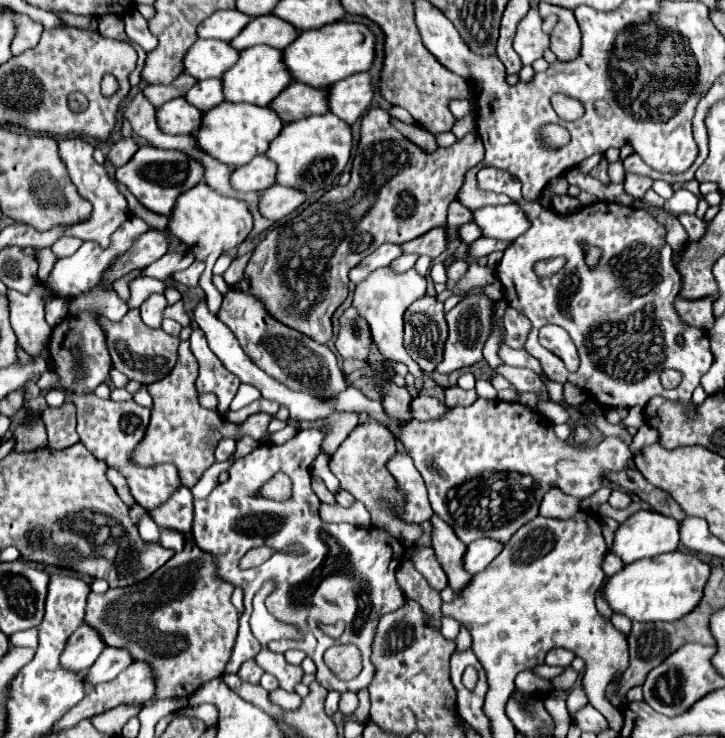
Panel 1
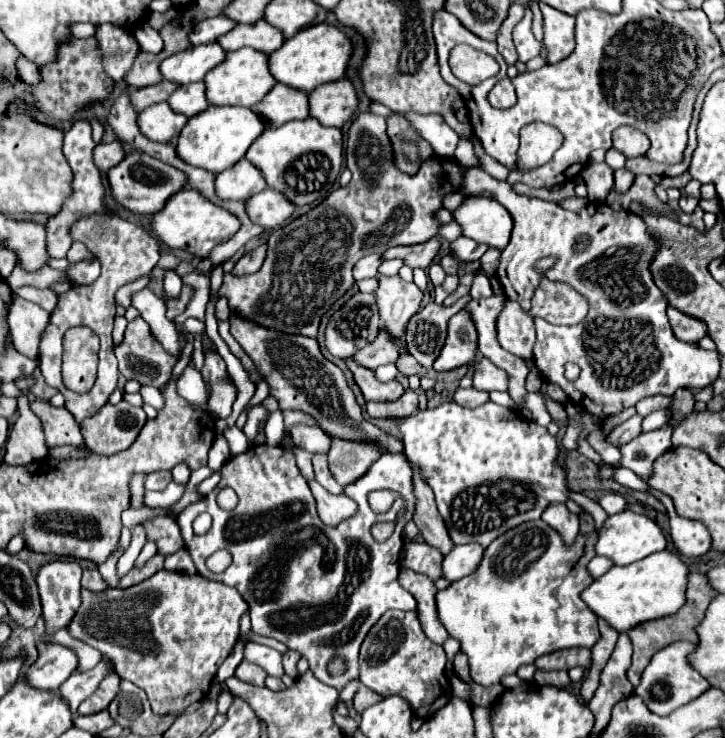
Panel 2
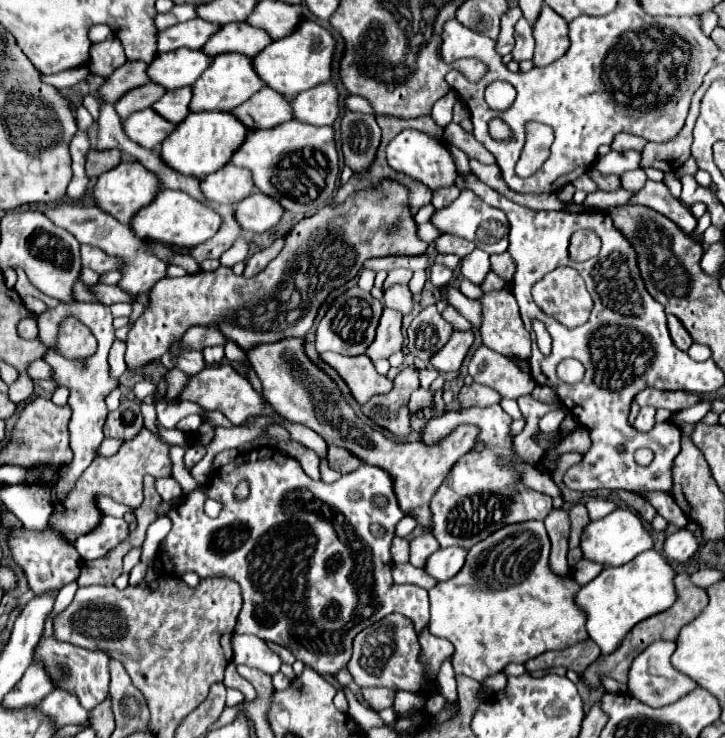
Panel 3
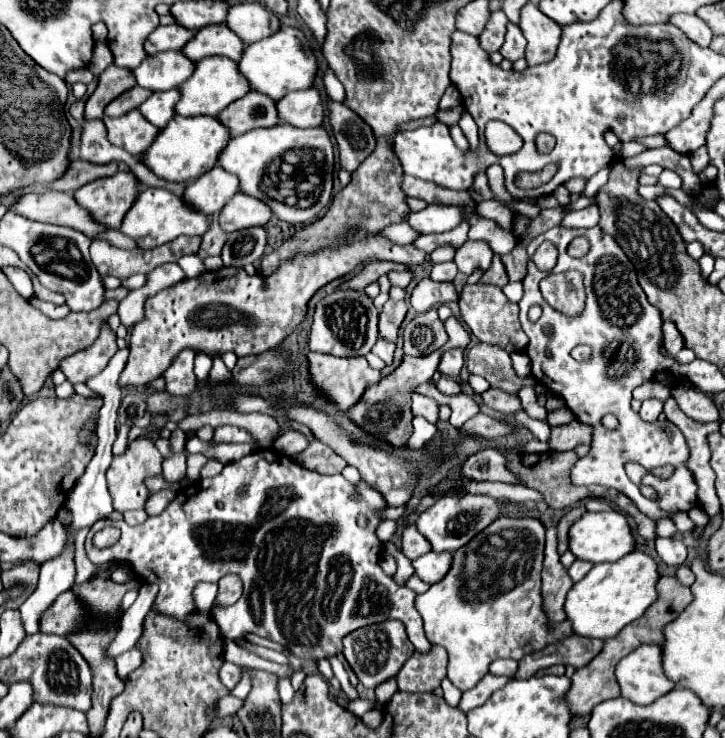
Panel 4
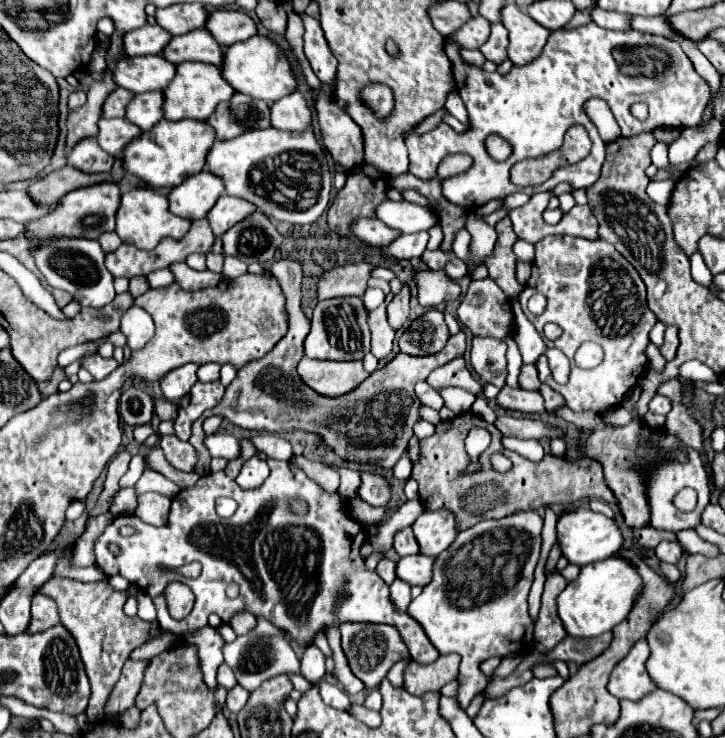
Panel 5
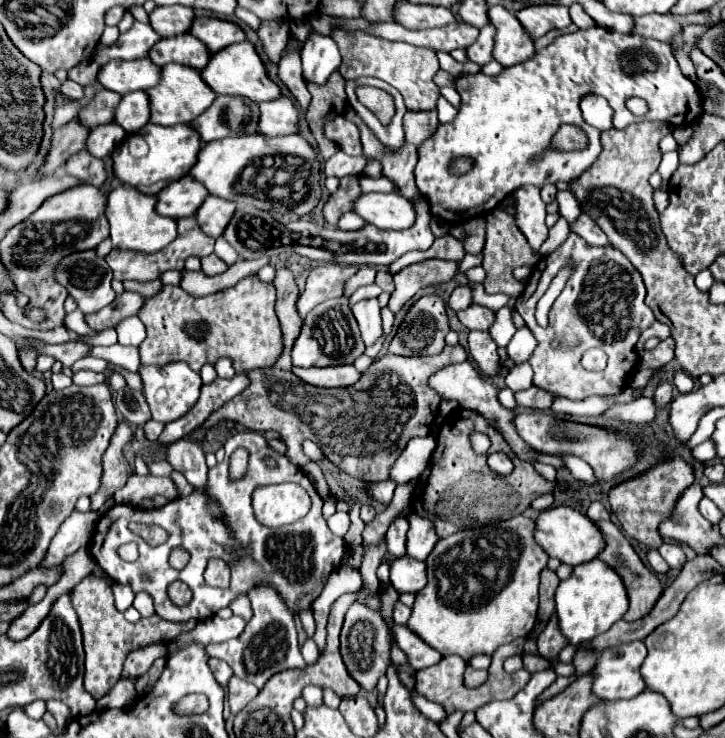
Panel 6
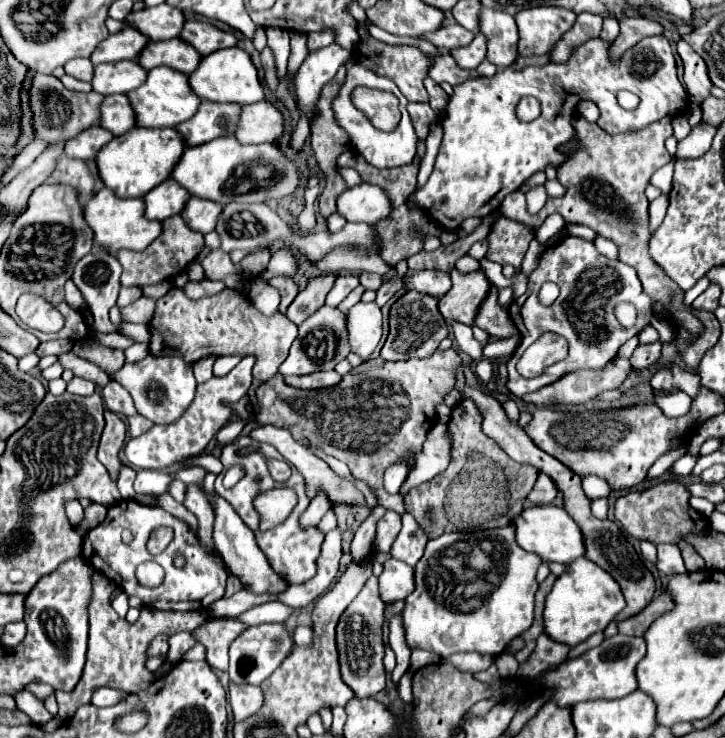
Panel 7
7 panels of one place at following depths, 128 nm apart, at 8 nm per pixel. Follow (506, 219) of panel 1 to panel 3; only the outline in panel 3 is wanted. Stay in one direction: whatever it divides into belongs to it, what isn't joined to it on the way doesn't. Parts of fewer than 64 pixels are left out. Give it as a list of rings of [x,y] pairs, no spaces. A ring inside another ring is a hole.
[[[462,188],[458,200],[454,200],[450,206],[440,208],[432,214],[430,222],[444,234],[456,234],[462,236],[470,242],[474,242],[476,246],[480,246],[484,252],[488,254],[502,254],[508,248],[508,220],[504,216],[504,212],[500,212],[498,208],[492,208],[488,204],[484,204],[484,200],[480,200],[480,196],[476,196],[470,188]],[[486,222],[498,222],[504,230],[504,236],[500,234],[498,240],[494,240],[494,236],[490,234],[490,246],[482,244],[476,236],[478,228]]]

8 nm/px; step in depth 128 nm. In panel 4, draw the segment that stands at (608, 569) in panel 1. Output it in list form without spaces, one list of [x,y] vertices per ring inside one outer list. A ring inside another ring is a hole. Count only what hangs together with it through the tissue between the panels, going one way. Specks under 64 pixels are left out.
[[[574,560],[574,564],[568,568],[568,574],[574,582],[580,582],[590,572],[590,568],[592,568],[592,564],[588,564],[584,560]]]

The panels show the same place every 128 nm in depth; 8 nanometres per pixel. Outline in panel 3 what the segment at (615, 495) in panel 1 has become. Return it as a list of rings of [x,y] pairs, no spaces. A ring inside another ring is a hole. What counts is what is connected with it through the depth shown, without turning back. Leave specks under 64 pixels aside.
[[[592,498],[586,502],[586,508],[590,512],[590,520],[598,520],[604,518],[606,514],[616,510],[616,504],[612,500],[602,500],[602,498]]]

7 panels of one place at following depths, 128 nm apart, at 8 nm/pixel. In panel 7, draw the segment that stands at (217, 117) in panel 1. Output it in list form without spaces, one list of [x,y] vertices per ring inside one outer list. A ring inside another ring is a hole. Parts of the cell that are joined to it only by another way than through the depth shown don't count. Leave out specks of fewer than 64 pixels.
[[[132,128],[100,148],[96,154],[96,168],[104,186],[116,196],[142,198],[152,186],[158,186],[168,178],[168,172],[180,158],[180,152],[184,152],[184,140],[180,140],[180,134],[174,128]]]

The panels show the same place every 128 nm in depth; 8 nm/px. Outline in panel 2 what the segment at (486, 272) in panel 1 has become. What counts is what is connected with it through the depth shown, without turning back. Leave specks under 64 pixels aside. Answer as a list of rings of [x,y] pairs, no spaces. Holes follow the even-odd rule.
[[[470,272],[470,274],[464,274],[462,278],[460,278],[460,284],[458,284],[458,288],[444,300],[444,304],[446,306],[452,306],[458,298],[462,298],[462,296],[466,296],[468,292],[470,292],[470,286],[472,286],[472,278],[474,278],[474,274]]]

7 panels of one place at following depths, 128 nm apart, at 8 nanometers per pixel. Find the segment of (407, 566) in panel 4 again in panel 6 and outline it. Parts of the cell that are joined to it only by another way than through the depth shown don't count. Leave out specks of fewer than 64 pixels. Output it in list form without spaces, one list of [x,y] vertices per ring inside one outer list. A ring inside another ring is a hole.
[[[398,600],[396,606],[394,606],[394,622],[400,624],[400,626],[406,626],[406,624],[408,624],[408,618],[410,618],[410,608],[404,606],[404,604]]]

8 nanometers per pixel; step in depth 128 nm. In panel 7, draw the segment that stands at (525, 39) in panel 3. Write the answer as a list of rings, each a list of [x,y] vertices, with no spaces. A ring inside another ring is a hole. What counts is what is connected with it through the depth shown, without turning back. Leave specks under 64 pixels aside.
[[[476,34],[472,44],[462,46],[462,48],[454,48],[454,50],[450,50],[450,54],[452,54],[452,58],[456,60],[456,64],[460,68],[474,70],[486,58],[486,36]]]

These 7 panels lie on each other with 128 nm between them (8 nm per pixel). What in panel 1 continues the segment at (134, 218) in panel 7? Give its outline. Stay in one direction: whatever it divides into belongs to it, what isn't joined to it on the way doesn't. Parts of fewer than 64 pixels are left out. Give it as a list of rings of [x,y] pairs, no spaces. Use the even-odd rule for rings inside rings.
[[[200,182],[194,188],[190,188],[188,192],[178,196],[178,200],[172,208],[172,214],[168,218],[166,230],[172,236],[176,236],[178,240],[182,240],[188,248],[196,246],[196,252],[194,252],[196,260],[206,262],[206,278],[200,280],[200,286],[206,292],[206,304],[210,308],[210,312],[218,316],[218,312],[222,308],[222,296],[212,286],[212,266],[224,252],[228,252],[228,250],[236,248],[240,242],[244,242],[244,238],[252,230],[252,216],[248,212],[248,206],[240,200],[224,198],[218,192],[214,192],[208,184]]]

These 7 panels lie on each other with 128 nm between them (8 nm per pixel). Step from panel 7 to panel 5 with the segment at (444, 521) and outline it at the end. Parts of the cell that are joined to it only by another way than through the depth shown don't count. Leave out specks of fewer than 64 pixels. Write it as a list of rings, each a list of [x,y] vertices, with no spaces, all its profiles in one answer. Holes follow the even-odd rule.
[[[472,412],[458,414],[452,420],[442,420],[436,426],[436,432],[430,438],[422,440],[422,456],[418,464],[414,464],[412,476],[422,486],[420,498],[426,510],[450,510],[456,518],[456,528],[466,530],[488,518],[504,518],[520,510],[538,510],[550,504],[568,504],[580,498],[602,498],[606,502],[616,502],[610,488],[604,482],[602,466],[594,460],[572,462],[566,458],[546,456],[542,462],[530,462],[516,452],[508,450],[508,458],[512,460],[512,470],[508,474],[496,474],[490,468],[490,456],[494,452],[506,452],[500,444],[502,434],[496,426],[486,424],[480,416]],[[472,426],[486,428],[492,434],[490,448],[480,456],[480,470],[474,474],[466,474],[470,458],[464,450],[464,438]]]

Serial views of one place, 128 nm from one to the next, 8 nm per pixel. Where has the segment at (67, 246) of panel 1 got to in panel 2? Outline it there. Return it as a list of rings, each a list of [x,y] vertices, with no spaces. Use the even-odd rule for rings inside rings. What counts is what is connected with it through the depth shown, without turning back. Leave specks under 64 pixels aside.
[[[74,242],[72,244],[72,248],[68,250],[68,256],[66,256],[70,262],[84,262],[84,260],[88,260],[88,262],[92,262],[92,260],[96,260],[96,256],[84,246],[84,244],[80,244],[80,242]]]

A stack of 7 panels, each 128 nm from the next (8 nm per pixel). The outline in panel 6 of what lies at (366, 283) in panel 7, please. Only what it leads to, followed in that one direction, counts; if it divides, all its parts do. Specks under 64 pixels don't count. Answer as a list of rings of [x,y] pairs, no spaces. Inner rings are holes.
[[[376,268],[376,280],[374,280],[374,284],[378,284],[382,288],[382,292],[388,292],[388,294],[394,292],[392,276],[388,276],[388,272],[384,268]]]

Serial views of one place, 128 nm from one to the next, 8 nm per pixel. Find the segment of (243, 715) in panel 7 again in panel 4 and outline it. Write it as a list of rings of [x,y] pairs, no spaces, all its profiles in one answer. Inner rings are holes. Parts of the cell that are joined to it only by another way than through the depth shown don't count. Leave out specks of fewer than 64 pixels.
[[[228,694],[228,696],[224,696],[222,700],[220,700],[220,704],[218,704],[218,708],[216,708],[216,716],[218,718],[224,718],[224,716],[232,716],[232,714],[236,714],[238,710],[240,710],[240,706],[244,704],[244,700],[240,700],[240,698],[236,698],[236,696],[232,696],[232,694]]]

